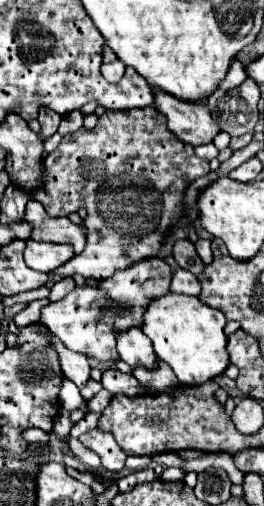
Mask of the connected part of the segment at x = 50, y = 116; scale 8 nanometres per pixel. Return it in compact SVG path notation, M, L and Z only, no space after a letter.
M40 108L40 114L38 114L38 122L42 124L42 140L46 140L48 136L52 136L56 130L58 130L58 124L60 124L62 116L58 116L54 110L50 108Z

